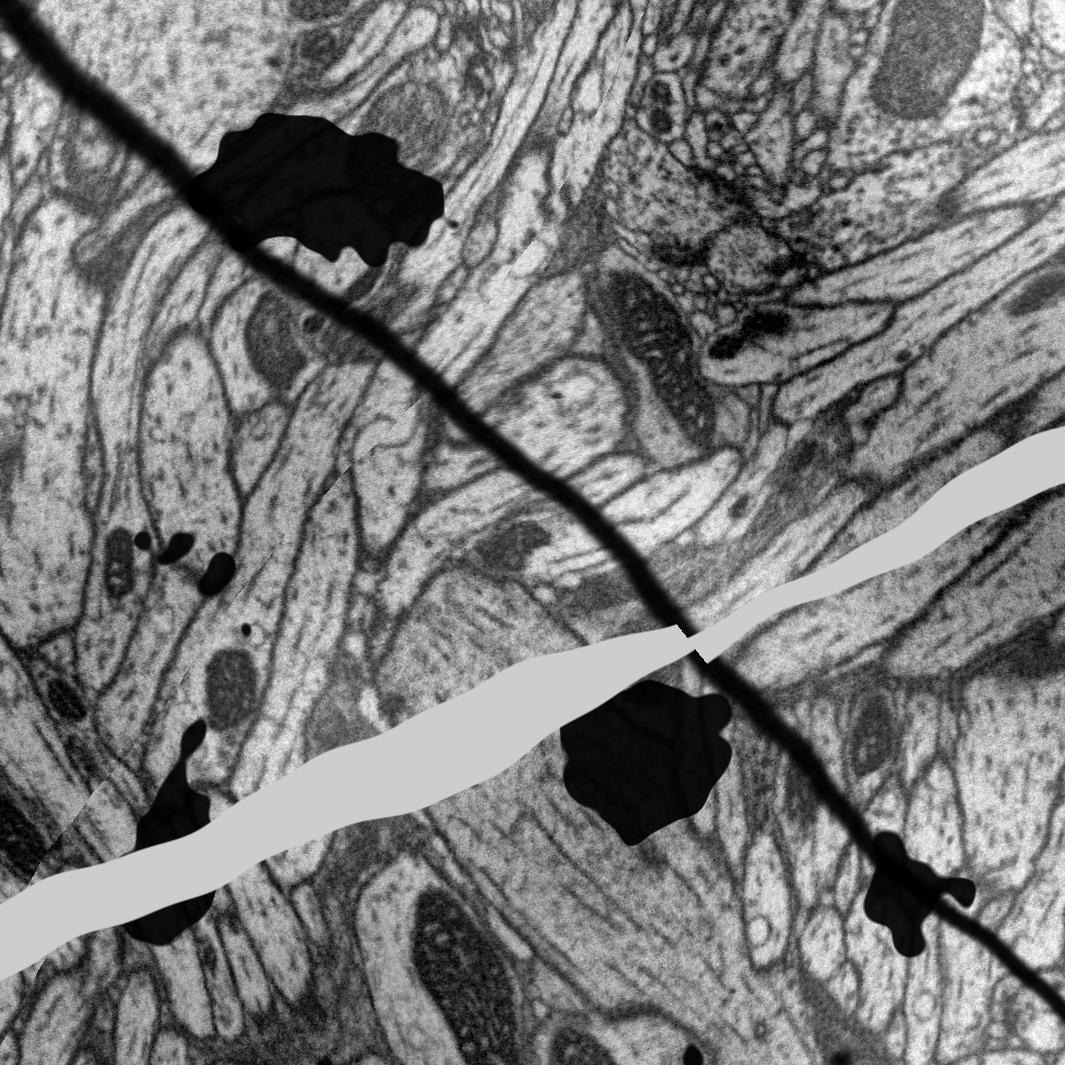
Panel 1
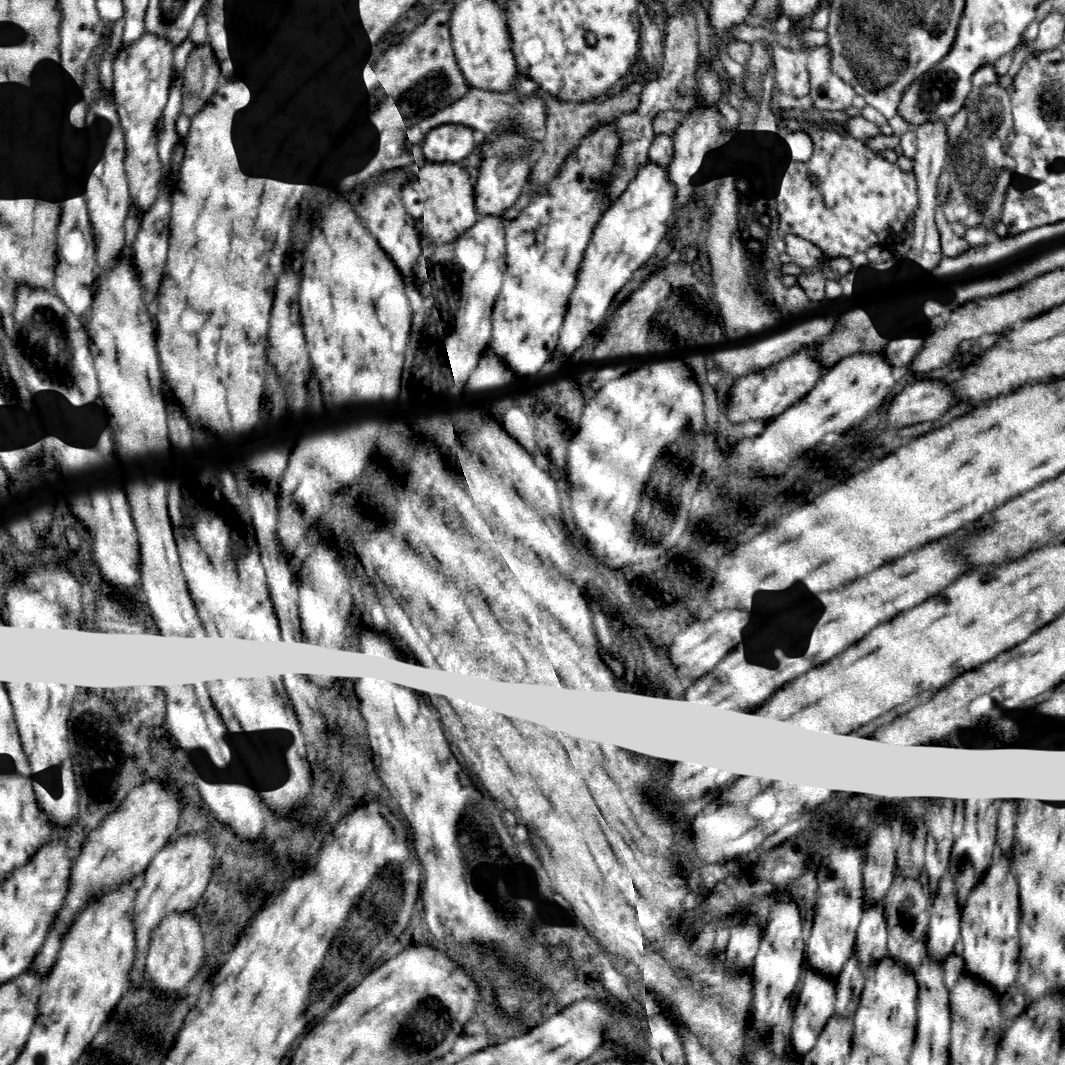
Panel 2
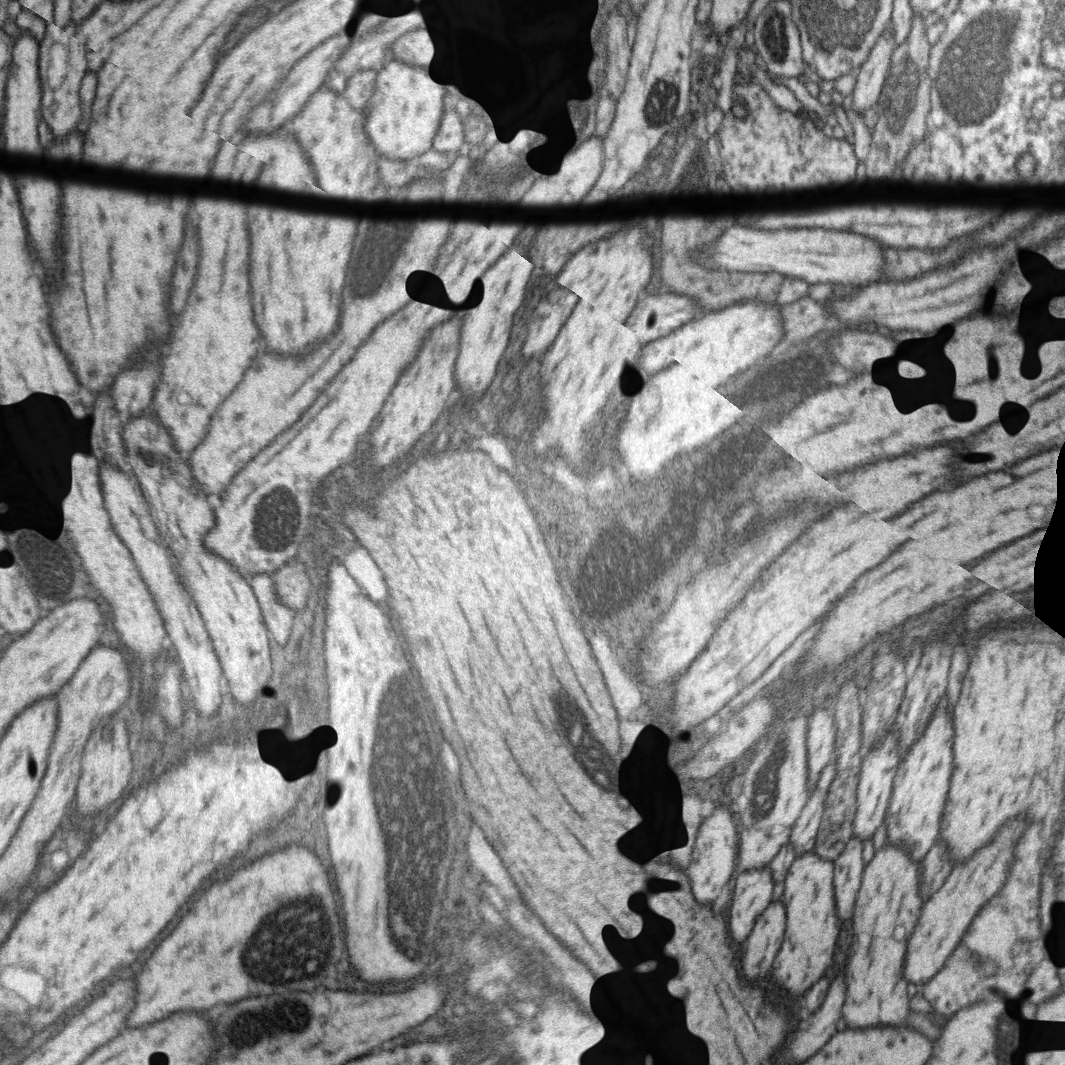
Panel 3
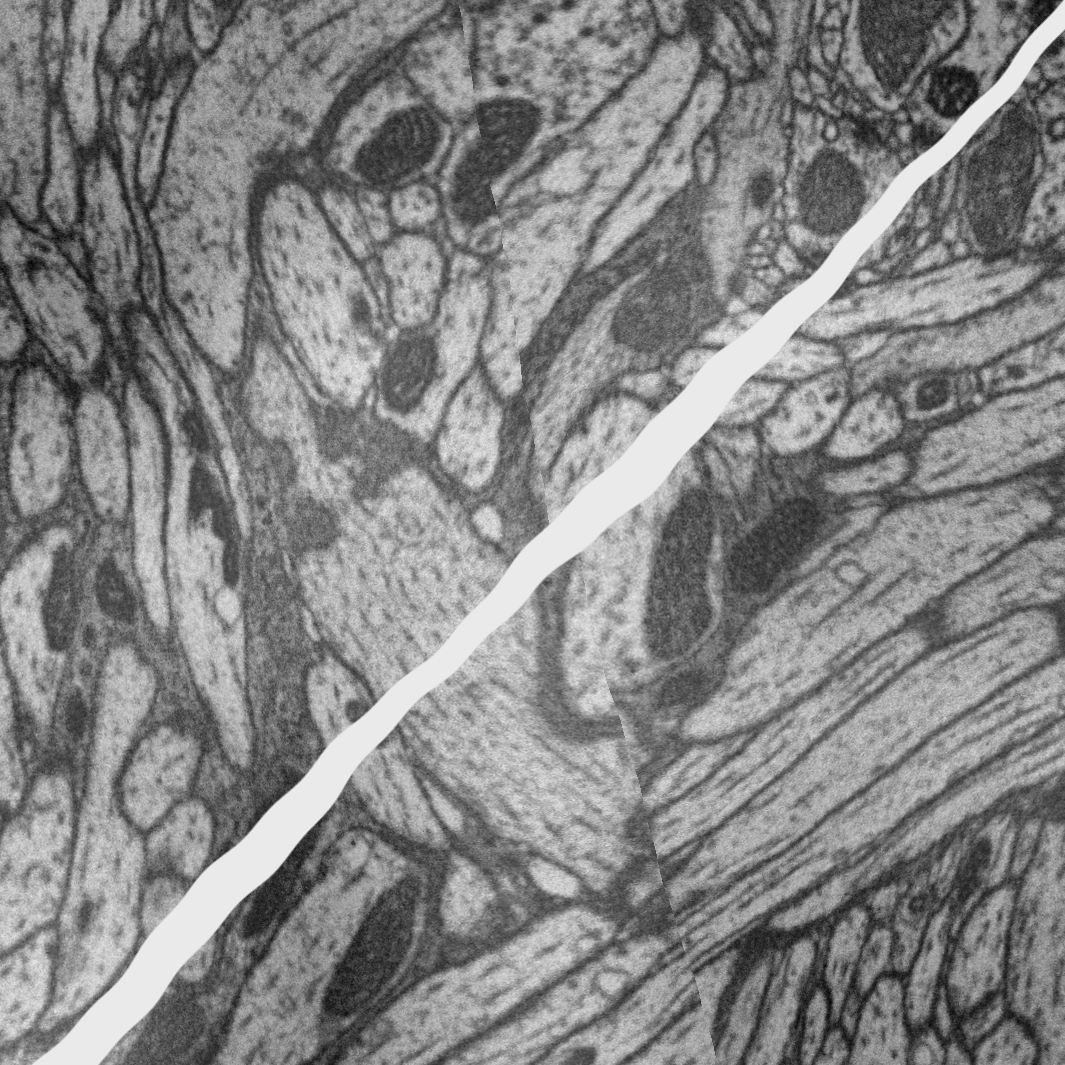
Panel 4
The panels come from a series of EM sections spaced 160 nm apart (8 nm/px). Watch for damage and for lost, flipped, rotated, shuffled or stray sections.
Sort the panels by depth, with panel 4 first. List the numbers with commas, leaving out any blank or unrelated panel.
4, 2, 3, 1

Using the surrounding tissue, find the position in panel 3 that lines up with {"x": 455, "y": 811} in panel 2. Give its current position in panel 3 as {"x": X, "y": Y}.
{"x": 385, "y": 688}

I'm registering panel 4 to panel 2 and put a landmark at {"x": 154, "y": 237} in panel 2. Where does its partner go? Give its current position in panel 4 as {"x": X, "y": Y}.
{"x": 138, "y": 207}

